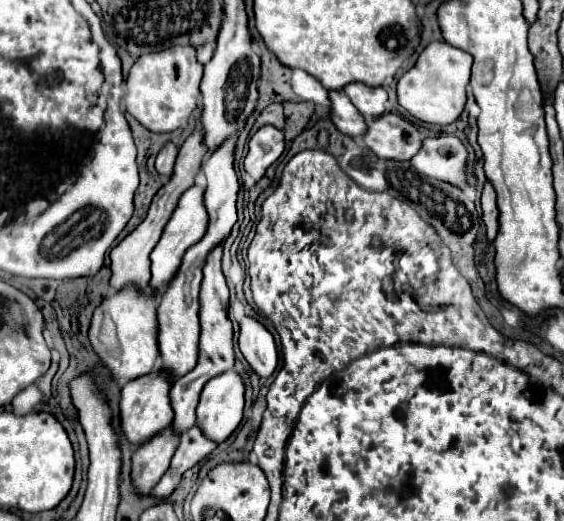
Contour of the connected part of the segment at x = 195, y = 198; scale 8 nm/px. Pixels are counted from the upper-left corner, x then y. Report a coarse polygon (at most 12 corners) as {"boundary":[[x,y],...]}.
{"boundary":[[201,186],[187,188],[151,252],[151,292],[177,276],[207,232]]}

